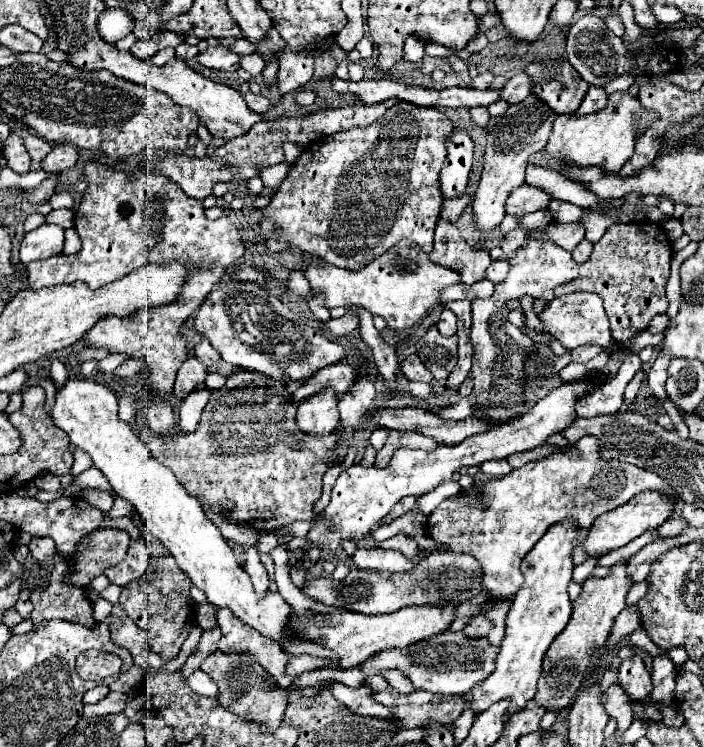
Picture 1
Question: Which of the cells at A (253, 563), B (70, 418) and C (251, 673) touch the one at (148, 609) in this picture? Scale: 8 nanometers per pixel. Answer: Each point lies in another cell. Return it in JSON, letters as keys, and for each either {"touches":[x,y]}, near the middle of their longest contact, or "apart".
{"A":"apart","B":{"touches":[180,568]},"C":"apart"}

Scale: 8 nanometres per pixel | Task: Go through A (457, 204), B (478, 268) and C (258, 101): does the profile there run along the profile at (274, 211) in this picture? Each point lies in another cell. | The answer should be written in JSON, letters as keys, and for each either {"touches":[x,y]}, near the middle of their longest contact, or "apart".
{"A":{"touches":[441,208]},"B":{"touches":[433,236]},"C":"apart"}

